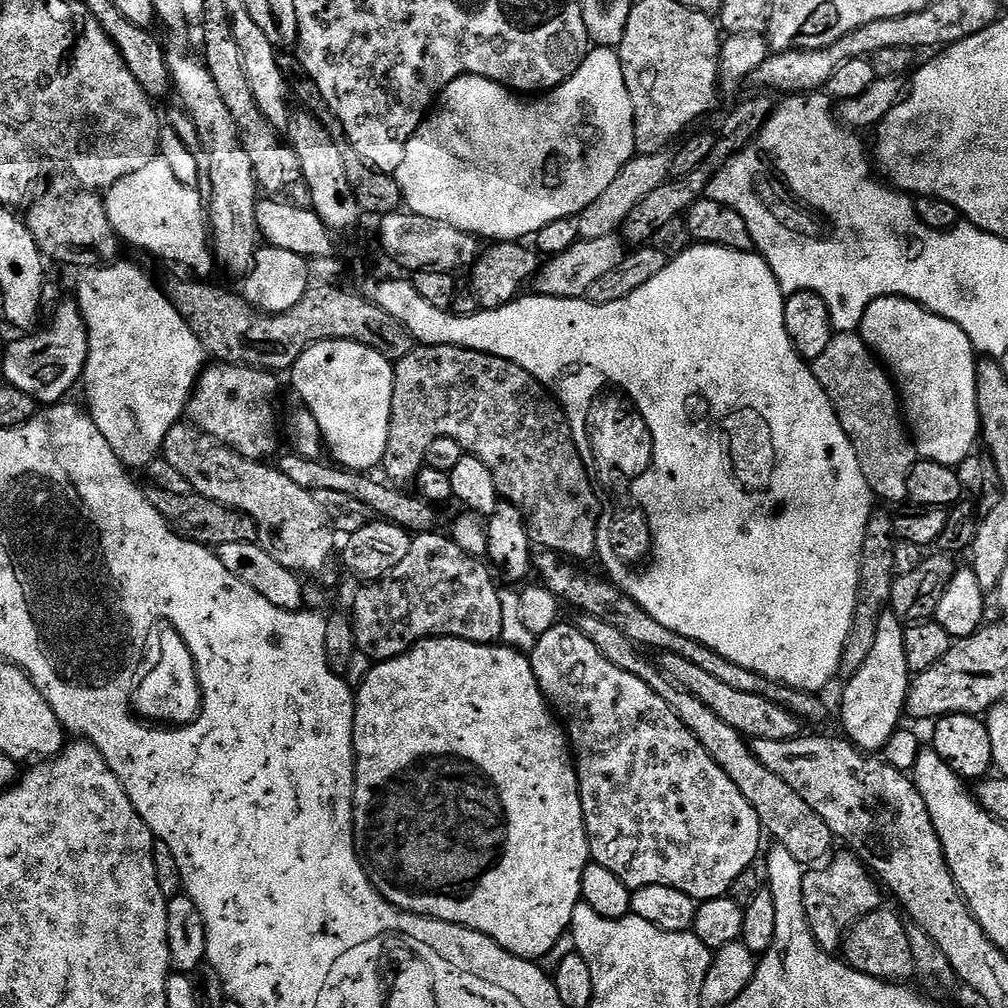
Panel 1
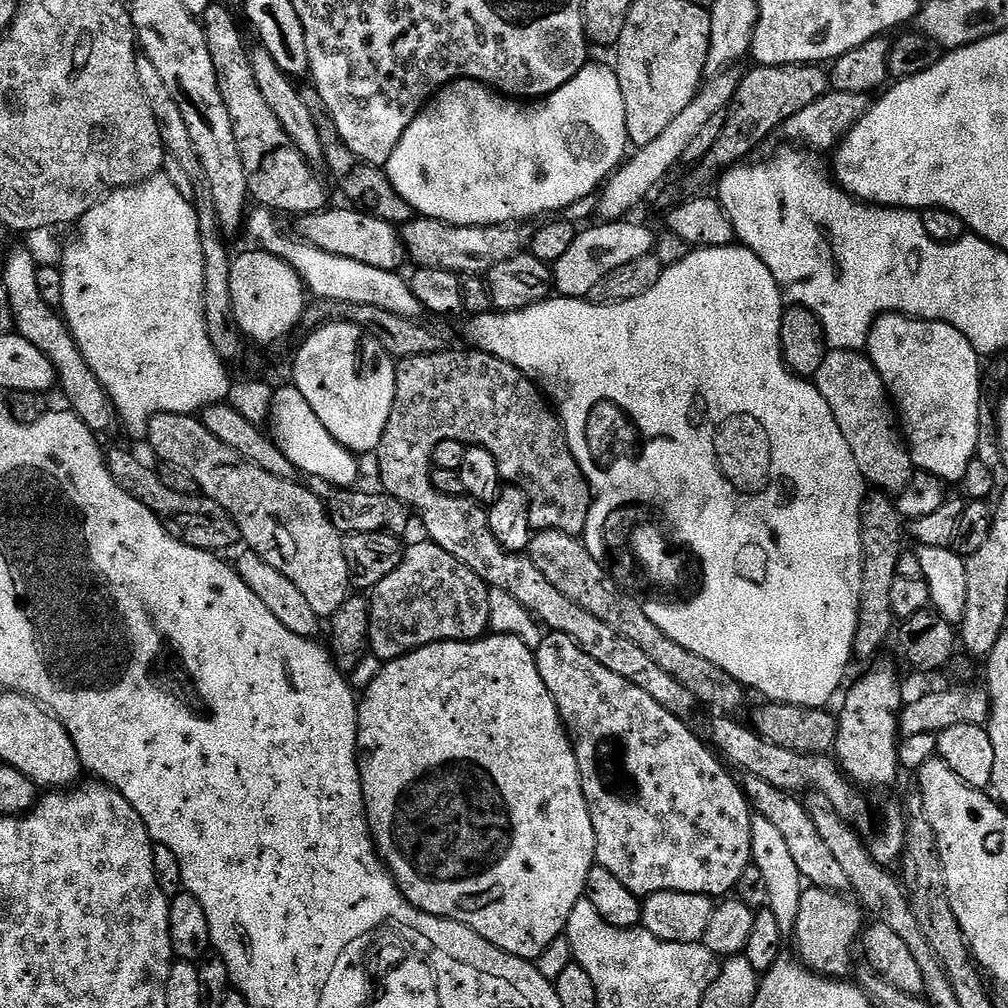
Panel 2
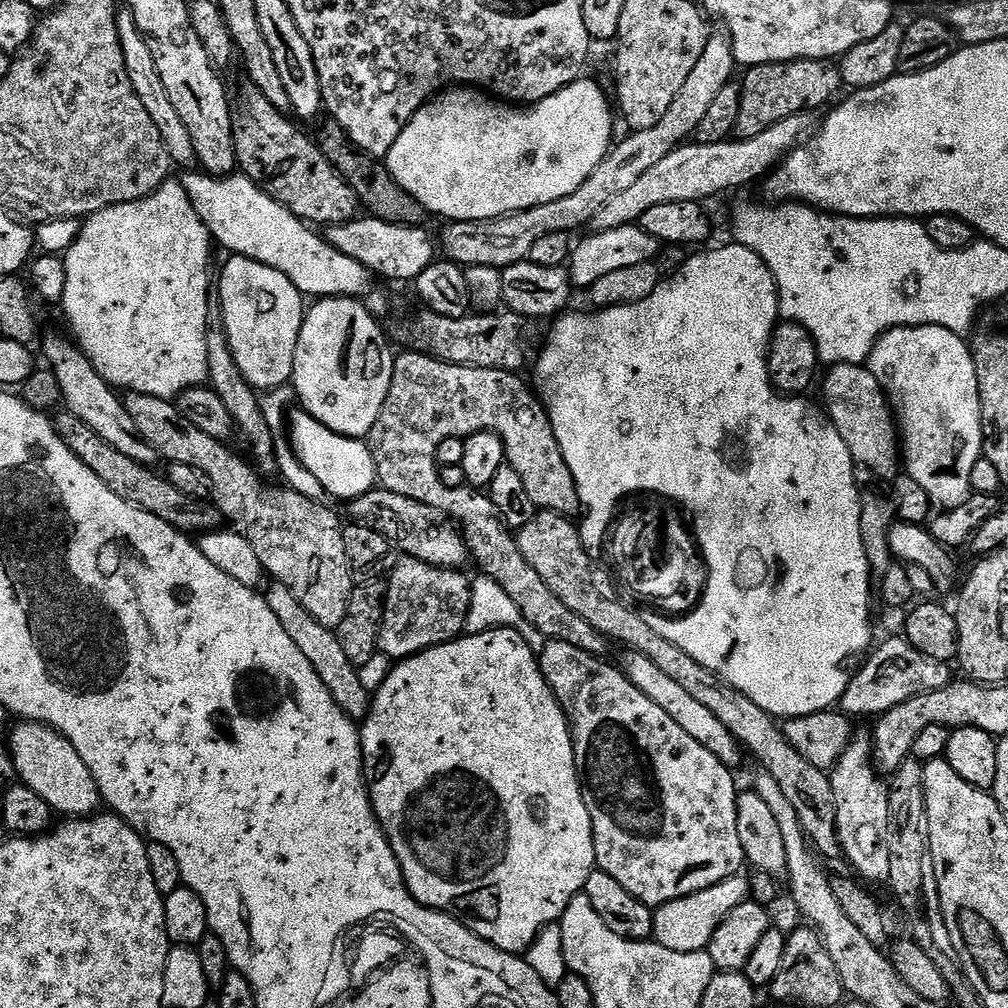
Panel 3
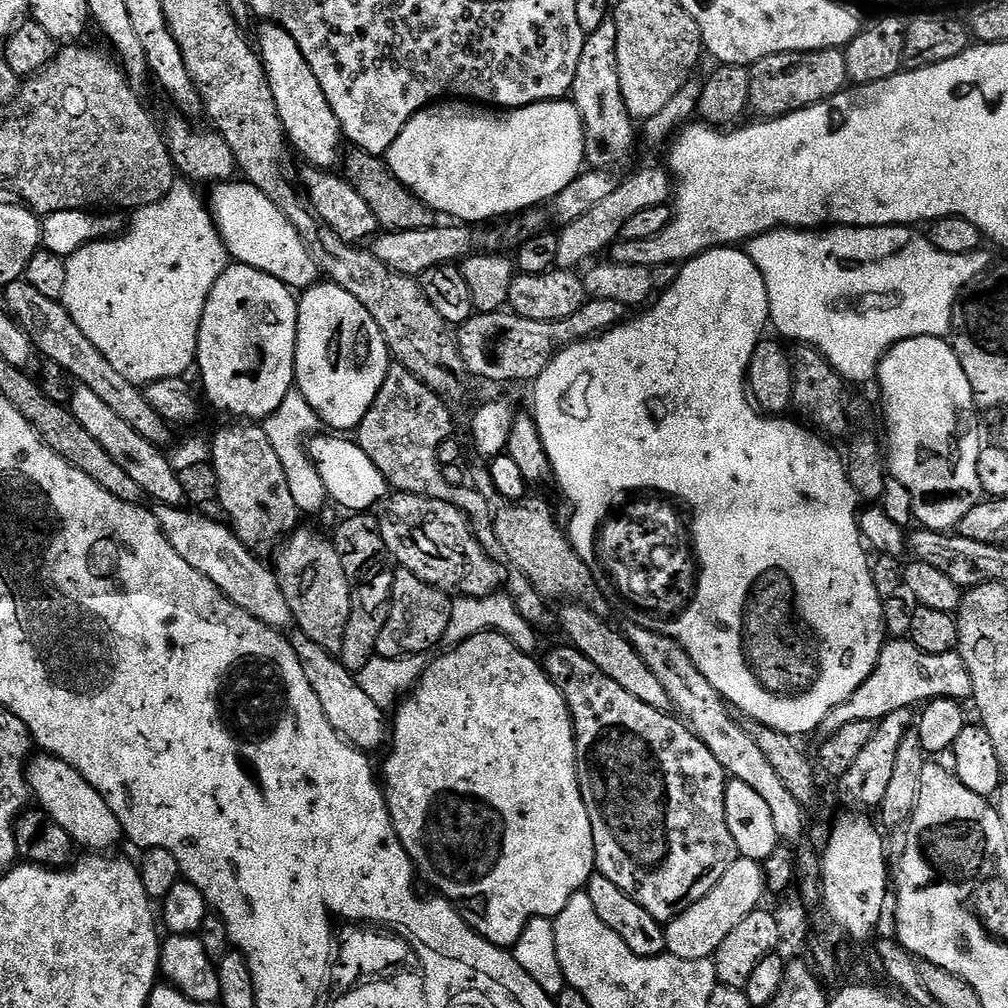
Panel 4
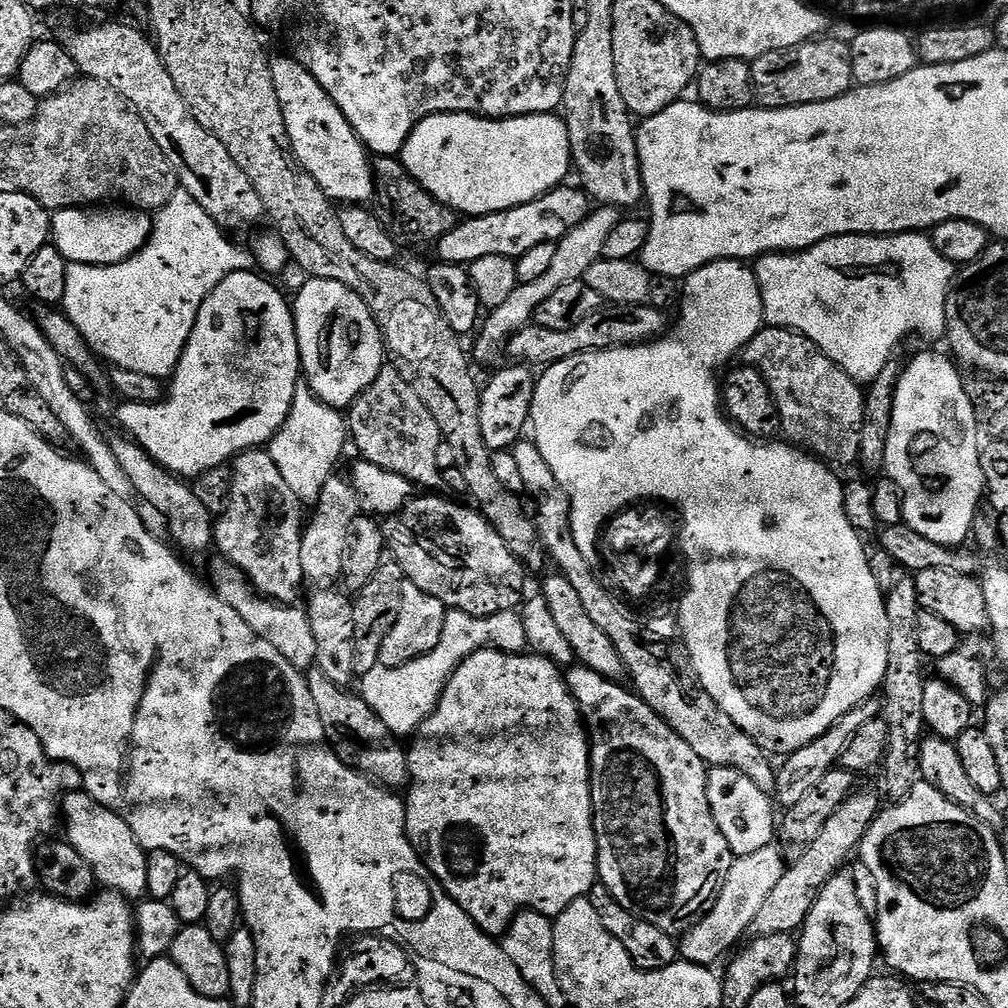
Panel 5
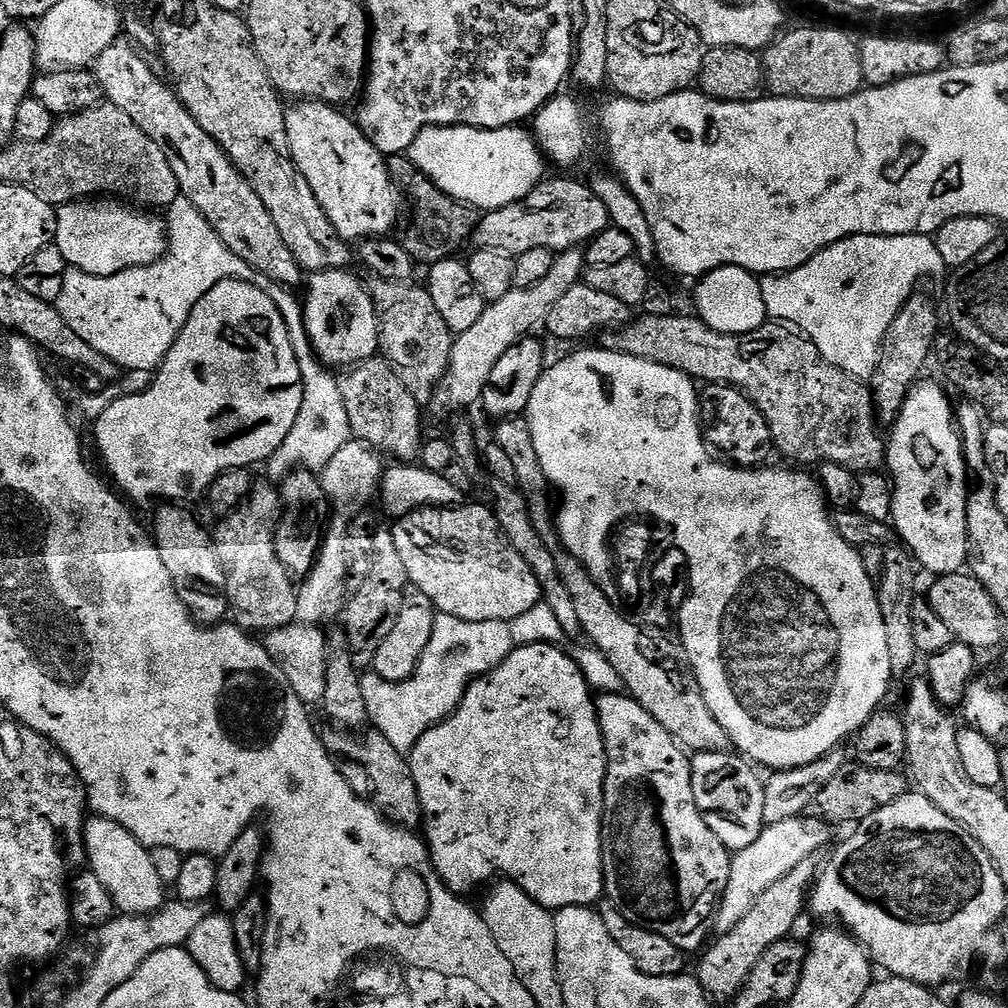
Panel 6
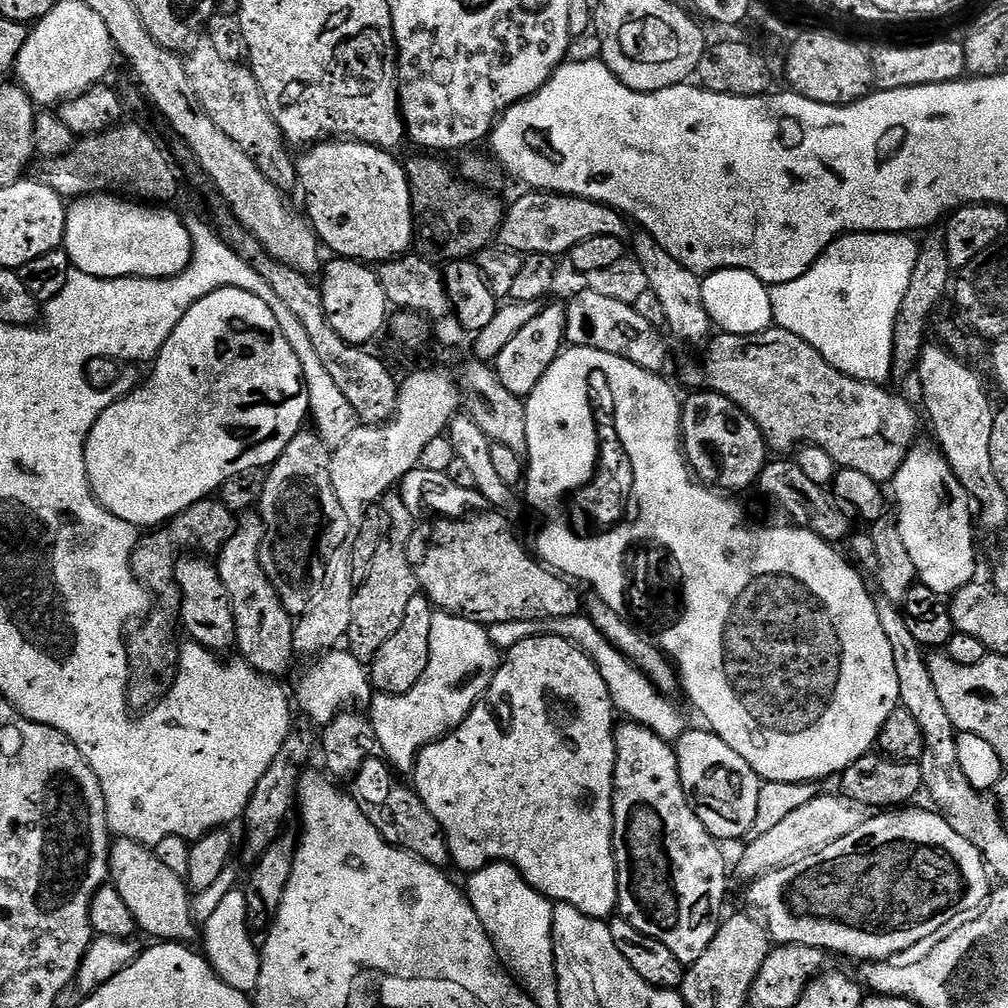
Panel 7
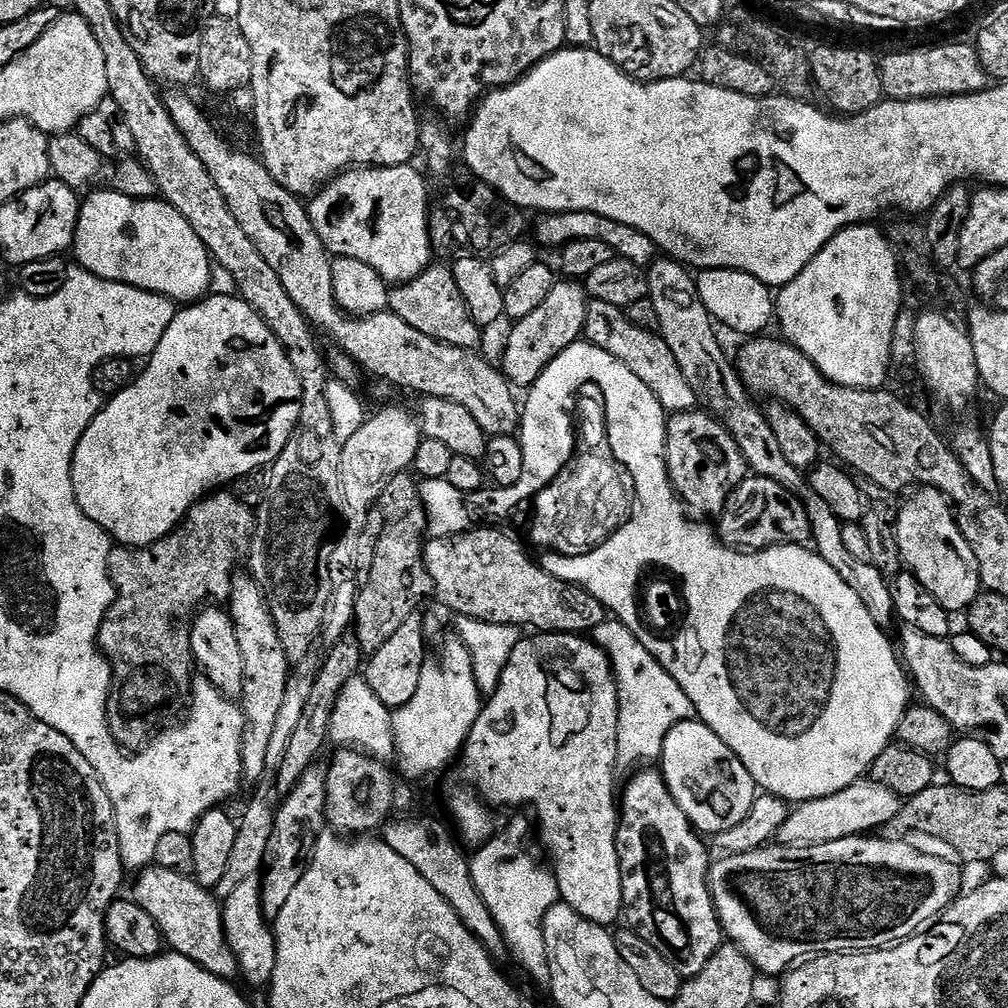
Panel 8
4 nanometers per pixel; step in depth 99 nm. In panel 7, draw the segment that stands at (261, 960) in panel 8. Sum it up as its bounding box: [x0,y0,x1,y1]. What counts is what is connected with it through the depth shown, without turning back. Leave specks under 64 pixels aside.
[202,890,261,994]

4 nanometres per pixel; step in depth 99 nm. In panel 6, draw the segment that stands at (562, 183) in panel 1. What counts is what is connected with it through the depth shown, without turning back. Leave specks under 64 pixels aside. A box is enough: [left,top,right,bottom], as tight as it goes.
[406,126,546,210]

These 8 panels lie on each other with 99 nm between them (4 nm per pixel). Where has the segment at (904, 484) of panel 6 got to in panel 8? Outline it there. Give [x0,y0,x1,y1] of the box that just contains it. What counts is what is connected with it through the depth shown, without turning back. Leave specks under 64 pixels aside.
[896,486,982,614]

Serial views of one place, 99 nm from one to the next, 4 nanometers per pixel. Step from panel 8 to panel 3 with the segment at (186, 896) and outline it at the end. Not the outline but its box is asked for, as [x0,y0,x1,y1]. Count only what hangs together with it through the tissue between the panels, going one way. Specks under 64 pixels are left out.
[8,720,101,818]

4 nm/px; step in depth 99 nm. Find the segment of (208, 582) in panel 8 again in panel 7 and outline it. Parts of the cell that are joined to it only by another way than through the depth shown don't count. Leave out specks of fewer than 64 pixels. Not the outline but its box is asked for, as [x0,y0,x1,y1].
[127,498,238,710]

